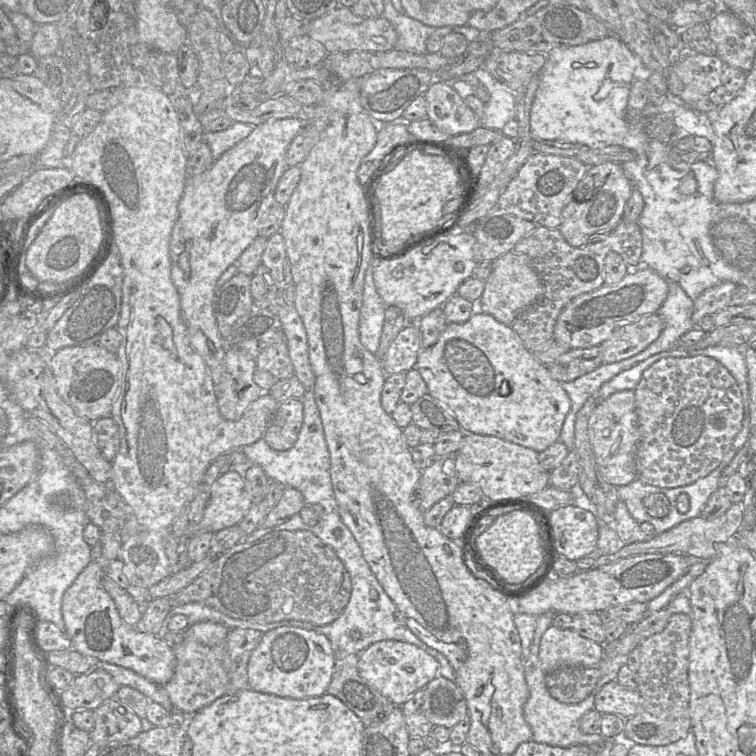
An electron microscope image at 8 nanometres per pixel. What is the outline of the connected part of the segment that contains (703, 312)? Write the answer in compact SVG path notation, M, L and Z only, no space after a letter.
M726 281L705 290L693 300L691 319L694 326L697 327L706 315L717 314L730 306L737 287L735 283Z

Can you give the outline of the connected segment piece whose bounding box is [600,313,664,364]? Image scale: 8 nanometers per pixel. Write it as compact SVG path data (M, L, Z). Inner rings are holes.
M656 313L622 323L600 344L603 364L618 362L644 351L659 338L663 328L664 323Z

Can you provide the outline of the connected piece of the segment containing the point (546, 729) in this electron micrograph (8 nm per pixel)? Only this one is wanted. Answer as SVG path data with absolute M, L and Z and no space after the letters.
M548 611L536 617L534 637L530 646L530 653L524 661L524 677L529 689L528 699L523 707L524 718L532 730L531 740L537 743L556 747L570 747L573 745L587 745L593 748L602 748L606 739L601 733L585 734L580 729L580 719L588 711L594 709L595 696L606 683L616 680L619 669L627 663L627 655L617 655L615 658L606 658L603 649L602 659L597 663L602 669L602 677L595 689L577 704L565 704L554 699L548 692L545 678L546 672L542 669L538 653L540 641L545 631L552 626L552 619L557 613Z

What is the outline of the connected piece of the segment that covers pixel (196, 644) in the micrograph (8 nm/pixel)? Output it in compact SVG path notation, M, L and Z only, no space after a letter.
M204 621L204 622L198 622L195 624L190 624L186 630L184 630L184 639L181 643L177 645L173 645L173 651L175 653L176 657L176 667L175 667L175 672L172 677L172 679L163 685L163 689L169 696L172 704L174 707L178 710L180 710L183 714L185 715L194 715L196 712L204 708L205 706L210 705L213 703L215 700L218 698L228 694L228 693L235 693L235 692L230 692L230 681L229 681L229 668L230 668L230 657L228 655L228 649L227 649L227 635L229 632L229 628L223 624L217 623L217 622L212 622L212 621Z

